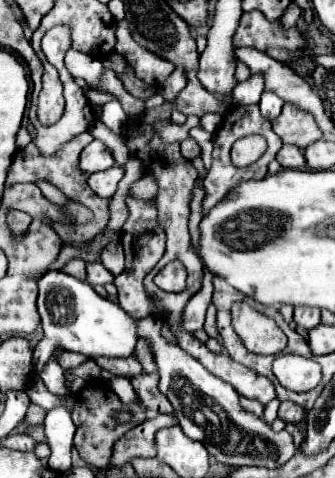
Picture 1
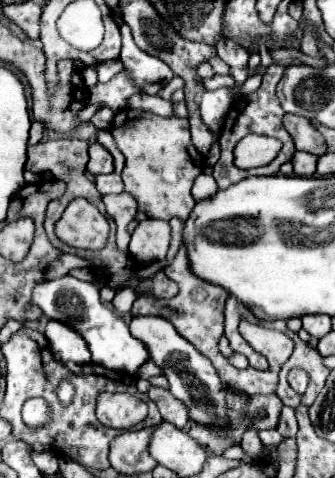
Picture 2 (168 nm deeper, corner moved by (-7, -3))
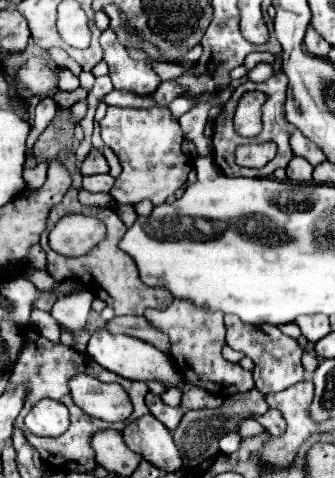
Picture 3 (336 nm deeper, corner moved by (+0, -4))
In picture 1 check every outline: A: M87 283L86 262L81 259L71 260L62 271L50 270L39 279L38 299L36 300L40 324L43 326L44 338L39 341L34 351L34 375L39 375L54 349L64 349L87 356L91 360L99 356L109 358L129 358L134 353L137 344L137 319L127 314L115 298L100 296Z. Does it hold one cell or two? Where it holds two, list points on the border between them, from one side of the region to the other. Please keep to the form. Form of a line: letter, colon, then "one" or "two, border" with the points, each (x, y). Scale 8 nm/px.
A: two, border (61, 271), (74, 277), (86, 282)

